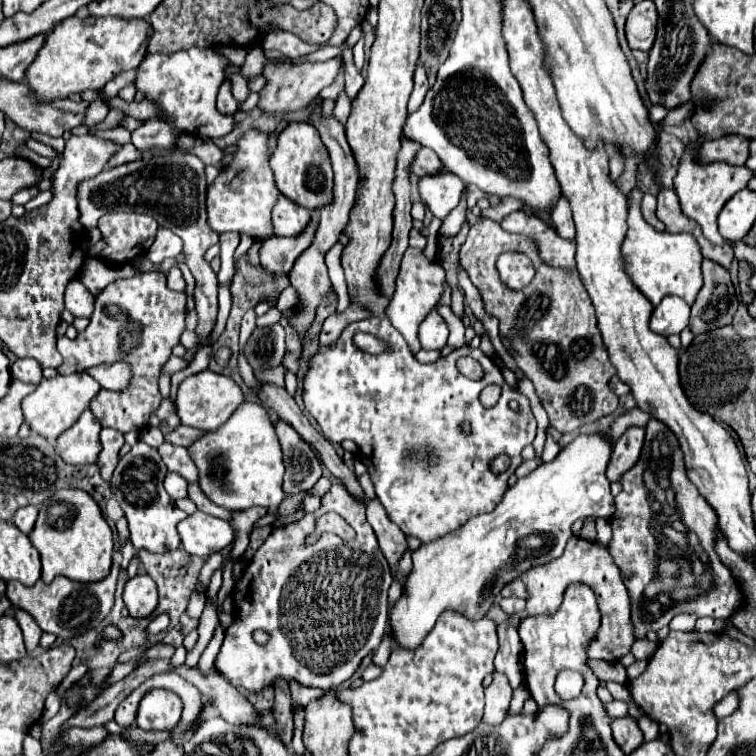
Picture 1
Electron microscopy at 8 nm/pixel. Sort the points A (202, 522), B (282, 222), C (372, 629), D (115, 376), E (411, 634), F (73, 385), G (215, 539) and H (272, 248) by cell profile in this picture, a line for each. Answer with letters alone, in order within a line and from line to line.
A G
B
C
D
E
F
H

